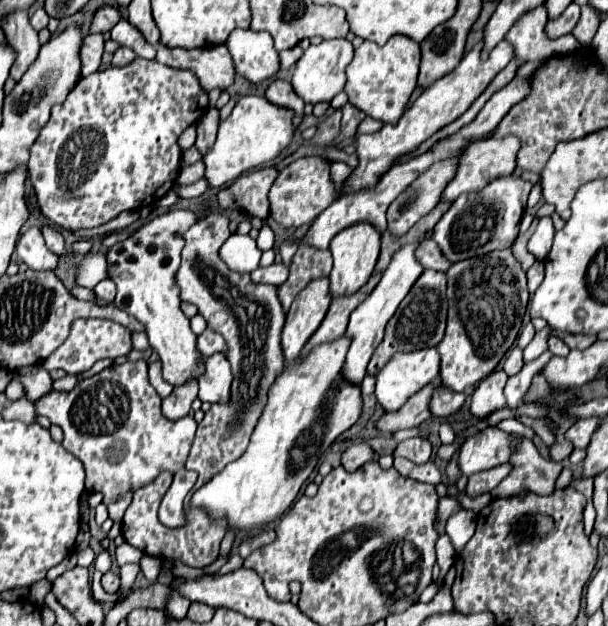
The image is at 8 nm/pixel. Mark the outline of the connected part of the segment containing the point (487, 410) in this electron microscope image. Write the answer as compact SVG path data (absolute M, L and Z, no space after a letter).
M495 370L487 378L483 378L477 384L471 398L471 406L469 406L471 416L483 420L491 416L495 410L505 408L505 394L503 394L505 384L507 384L507 374L503 370Z

